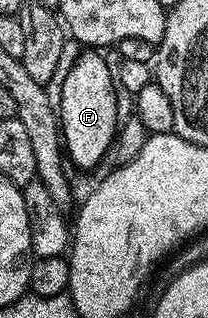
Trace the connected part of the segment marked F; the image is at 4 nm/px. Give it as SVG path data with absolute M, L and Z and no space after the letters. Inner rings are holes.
M89 49L73 63L73 68L61 83L61 103L59 99L59 122L63 151L77 167L93 167L104 160L107 149L117 132L117 93L115 71L109 68L104 54Z

